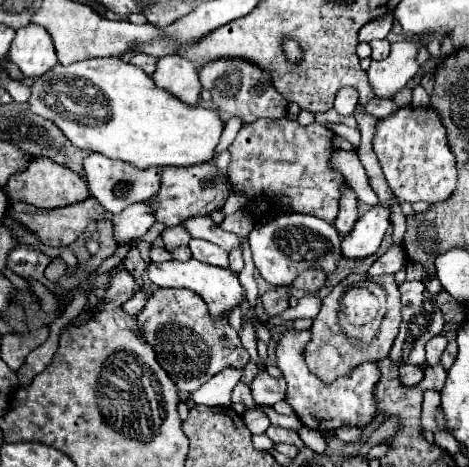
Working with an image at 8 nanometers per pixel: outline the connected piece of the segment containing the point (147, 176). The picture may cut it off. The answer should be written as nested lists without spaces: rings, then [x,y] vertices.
[[[90,153],[84,159],[82,167],[84,167],[84,179],[88,183],[88,189],[90,189],[92,197],[98,199],[100,205],[104,205],[106,211],[112,213],[112,215],[118,215],[118,211],[124,211],[132,203],[152,199],[158,193],[158,187],[160,187],[160,173],[158,173],[158,169],[140,171],[138,167],[130,167],[130,163],[106,159],[106,155]]]

